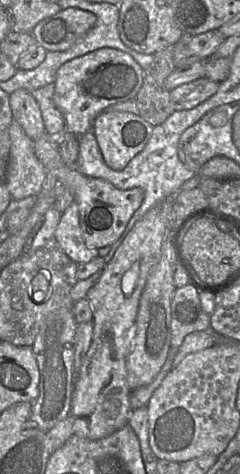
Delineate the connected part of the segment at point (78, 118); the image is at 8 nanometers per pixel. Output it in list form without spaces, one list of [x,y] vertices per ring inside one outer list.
[[[100,48],[64,63],[54,81],[54,103],[63,115],[65,130],[82,135],[91,130],[95,117],[108,107],[135,98],[143,85],[144,69],[129,54]]]

